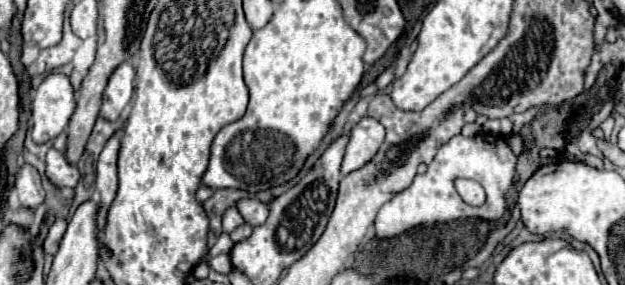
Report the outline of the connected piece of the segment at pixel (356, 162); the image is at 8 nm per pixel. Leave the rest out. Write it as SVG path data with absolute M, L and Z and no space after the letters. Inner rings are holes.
M370 116L354 124L354 128L350 130L350 142L342 162L342 174L350 174L362 168L366 162L370 162L370 158L374 158L374 154L378 152L378 146L382 146L384 136L386 128Z

